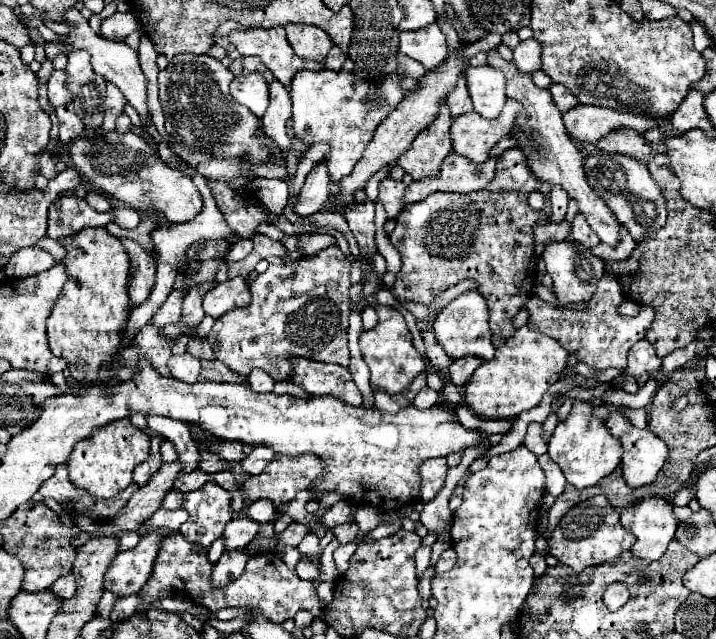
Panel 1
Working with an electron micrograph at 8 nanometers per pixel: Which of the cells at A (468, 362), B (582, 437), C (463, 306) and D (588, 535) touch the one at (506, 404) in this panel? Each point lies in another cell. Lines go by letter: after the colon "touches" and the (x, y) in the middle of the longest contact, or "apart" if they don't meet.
A: touches (473, 373)
B: apart
C: touches (492, 357)
D: apart

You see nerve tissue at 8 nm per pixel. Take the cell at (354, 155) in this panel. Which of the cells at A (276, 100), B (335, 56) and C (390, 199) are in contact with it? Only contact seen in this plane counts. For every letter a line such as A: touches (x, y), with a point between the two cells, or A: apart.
A: touches (290, 102)
B: touches (333, 70)
C: apart

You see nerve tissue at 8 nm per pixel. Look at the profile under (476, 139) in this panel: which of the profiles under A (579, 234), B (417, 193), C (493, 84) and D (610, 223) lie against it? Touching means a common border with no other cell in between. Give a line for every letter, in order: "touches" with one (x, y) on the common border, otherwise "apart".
A: apart
B: touches (469, 159)
C: touches (489, 118)
D: touches (517, 114)

